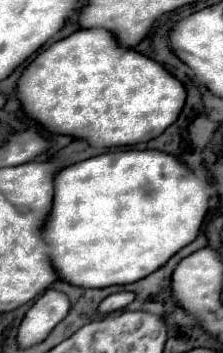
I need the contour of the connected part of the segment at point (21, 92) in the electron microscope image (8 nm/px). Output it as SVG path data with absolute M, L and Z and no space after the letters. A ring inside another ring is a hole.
M80 29L50 45L24 69L16 83L16 99L22 111L52 135L70 135L94 147L126 147L146 143L170 127L184 107L186 91L162 65L132 49L120 47L108 31Z

